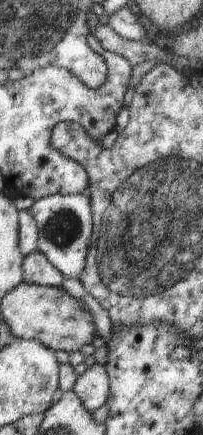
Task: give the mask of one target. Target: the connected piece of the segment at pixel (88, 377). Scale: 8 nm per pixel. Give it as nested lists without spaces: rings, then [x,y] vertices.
[[[95,363],[89,366],[71,388],[87,408],[89,414],[97,412],[109,398],[109,377],[104,365]]]

